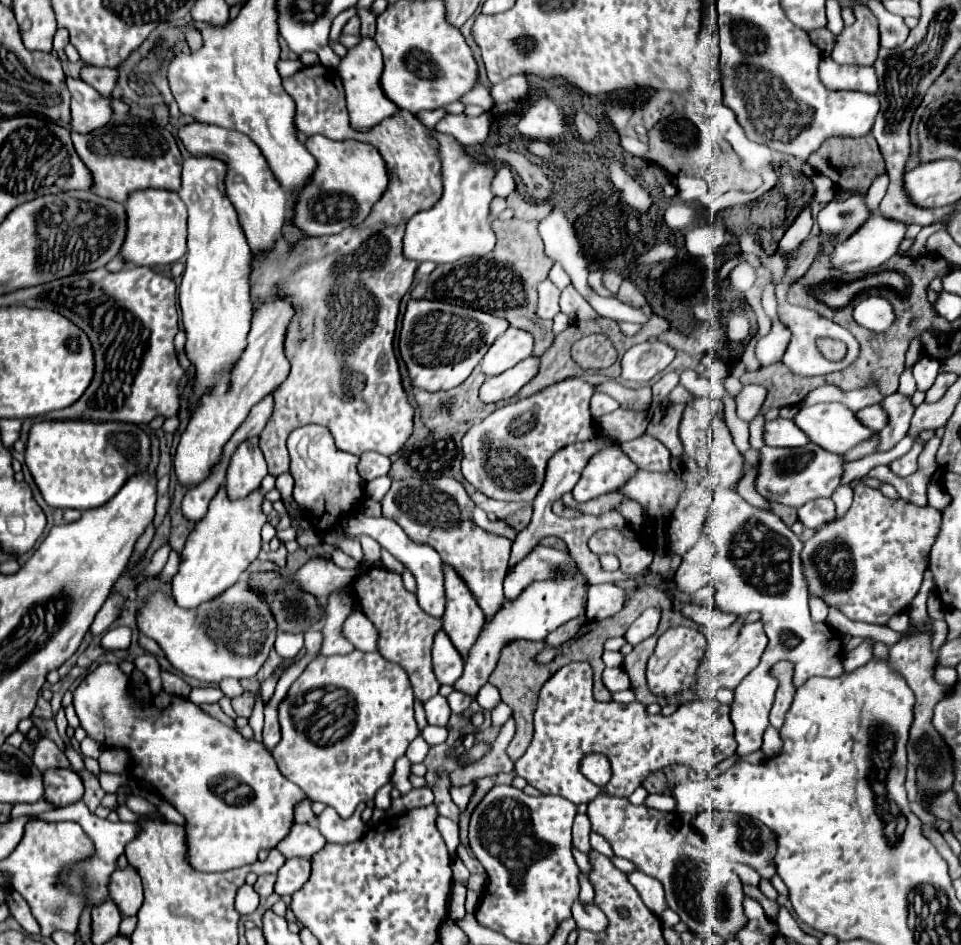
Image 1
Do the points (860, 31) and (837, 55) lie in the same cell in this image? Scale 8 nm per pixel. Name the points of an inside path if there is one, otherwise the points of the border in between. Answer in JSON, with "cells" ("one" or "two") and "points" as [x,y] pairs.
{"cells":"one","points":[[845,39]]}

